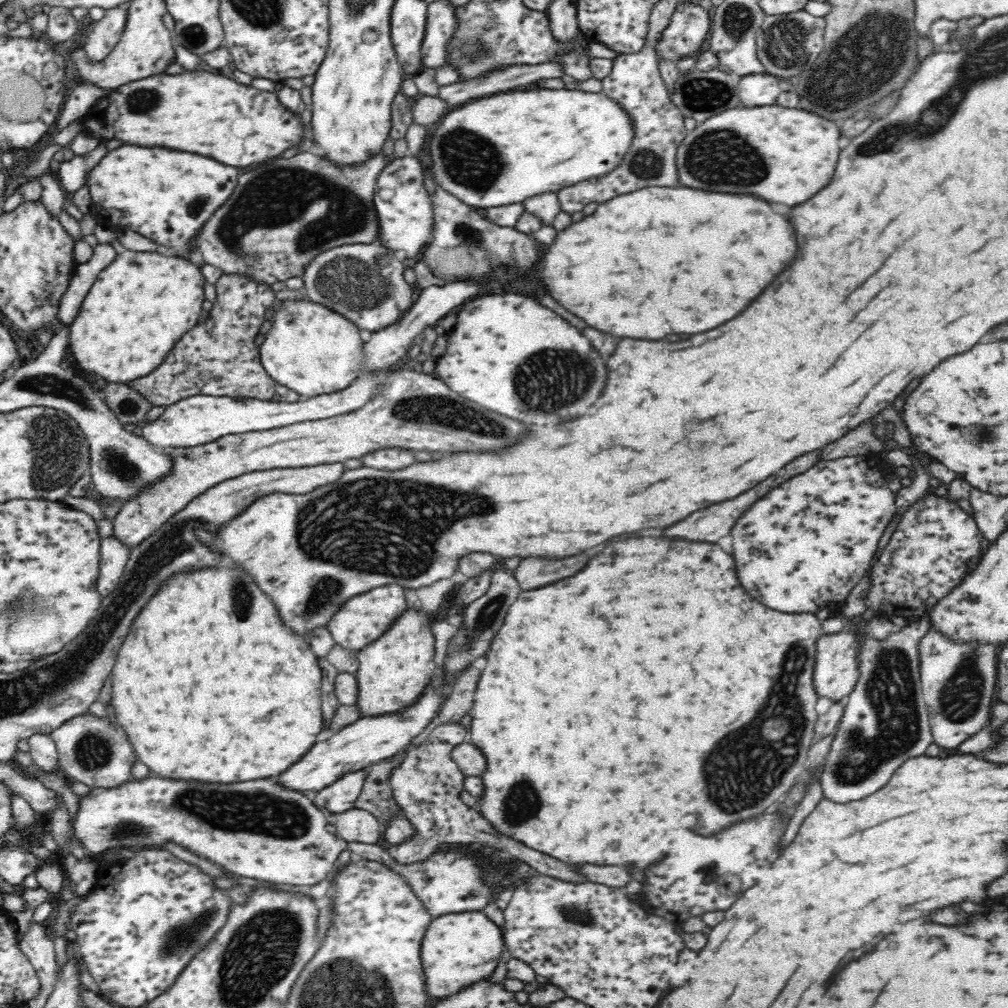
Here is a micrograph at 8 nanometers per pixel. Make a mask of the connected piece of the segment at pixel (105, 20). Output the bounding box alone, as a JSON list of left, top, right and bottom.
[83,5,126,63]

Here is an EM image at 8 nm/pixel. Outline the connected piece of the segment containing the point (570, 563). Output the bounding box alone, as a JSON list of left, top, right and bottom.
[515,552,592,591]

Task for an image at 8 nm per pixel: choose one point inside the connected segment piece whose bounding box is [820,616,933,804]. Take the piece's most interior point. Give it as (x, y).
(886, 722)

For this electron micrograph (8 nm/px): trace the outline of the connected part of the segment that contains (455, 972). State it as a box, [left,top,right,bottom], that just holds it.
[420,911,504,999]

